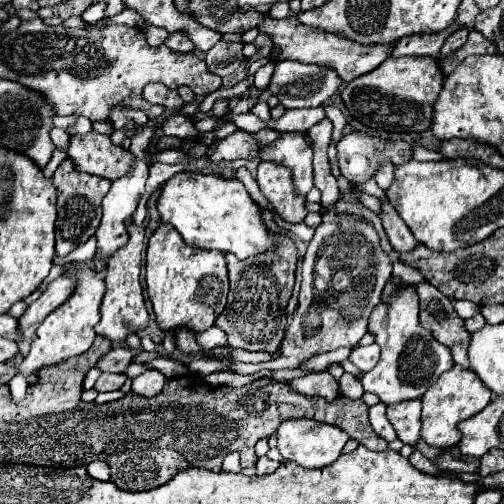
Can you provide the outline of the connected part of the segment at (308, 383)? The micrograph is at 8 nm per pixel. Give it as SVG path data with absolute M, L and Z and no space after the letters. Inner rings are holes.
M328 371L296 377L296 379L288 381L288 385L290 385L290 389L294 389L302 395L318 395L318 397L324 397L326 401L332 401L334 395L338 397L338 393L340 393L336 379Z

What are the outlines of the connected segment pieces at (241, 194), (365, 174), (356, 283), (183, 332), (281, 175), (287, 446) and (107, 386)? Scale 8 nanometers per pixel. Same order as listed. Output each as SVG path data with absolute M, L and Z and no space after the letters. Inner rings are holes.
M180 171L162 185L156 209L162 223L178 229L190 247L218 249L222 253L234 253L238 259L274 249L258 205L238 179Z
M360 131L346 133L336 149L340 171L352 185L372 179L382 163L392 163L394 167L400 167L402 163L408 163L412 159L410 143L388 141Z
M328 213L324 215L322 225L316 229L316 235L308 243L308 251L302 259L302 287L298 309L290 327L286 329L286 337L282 339L282 355L276 361L259 364L222 363L195 358L186 363L186 368L189 373L202 378L227 369L237 374L250 375L263 369L296 369L298 363L310 359L316 353L332 351L338 347L352 347L364 337L368 315L378 305L382 289L390 275L392 263L380 247L374 225L346 219L346 215ZM312 305L320 305L320 309L310 311ZM310 325L318 325L318 329L310 329Z
M176 329L176 347L180 351L200 351L198 343L194 341L194 335L192 331L188 329ZM180 331L180 333L178 333Z
M262 161L258 165L258 175L256 175L258 187L262 195L268 199L268 203L274 207L274 213L284 219L286 223L302 223L306 217L304 209L304 197L294 191L292 185L292 171L270 163Z
M288 419L288 421L284 421L276 429L276 437L278 437L280 455L286 461L294 461L294 463L308 467L308 469L320 469L320 467L326 467L328 463L334 463L342 455L342 449L348 441L346 431L342 431L334 425L310 421L310 419Z
M102 373L94 385L96 391L114 391L114 389L120 389L126 381L126 375L116 375L116 373Z

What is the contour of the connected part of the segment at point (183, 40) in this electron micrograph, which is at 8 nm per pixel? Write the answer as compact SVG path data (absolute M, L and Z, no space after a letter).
M170 33L170 37L164 41L166 47L170 47L172 51L178 51L178 53L190 53L194 51L194 45L190 43L188 35L186 33Z

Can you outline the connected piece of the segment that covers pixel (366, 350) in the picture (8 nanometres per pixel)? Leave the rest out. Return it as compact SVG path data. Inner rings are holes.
M376 343L366 345L366 347L356 347L350 353L350 361L360 369L360 371L372 371L380 359L380 347Z

